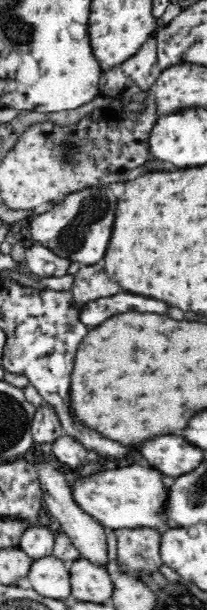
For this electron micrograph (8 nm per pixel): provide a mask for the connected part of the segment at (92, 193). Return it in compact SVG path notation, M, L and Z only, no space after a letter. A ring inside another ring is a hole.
M105 185L85 187L80 191L68 194L62 201L42 214L33 215L27 221L31 243L41 244L71 262L81 265L92 265L105 256L107 238L111 238L113 230L113 208L117 206L117 198Z

